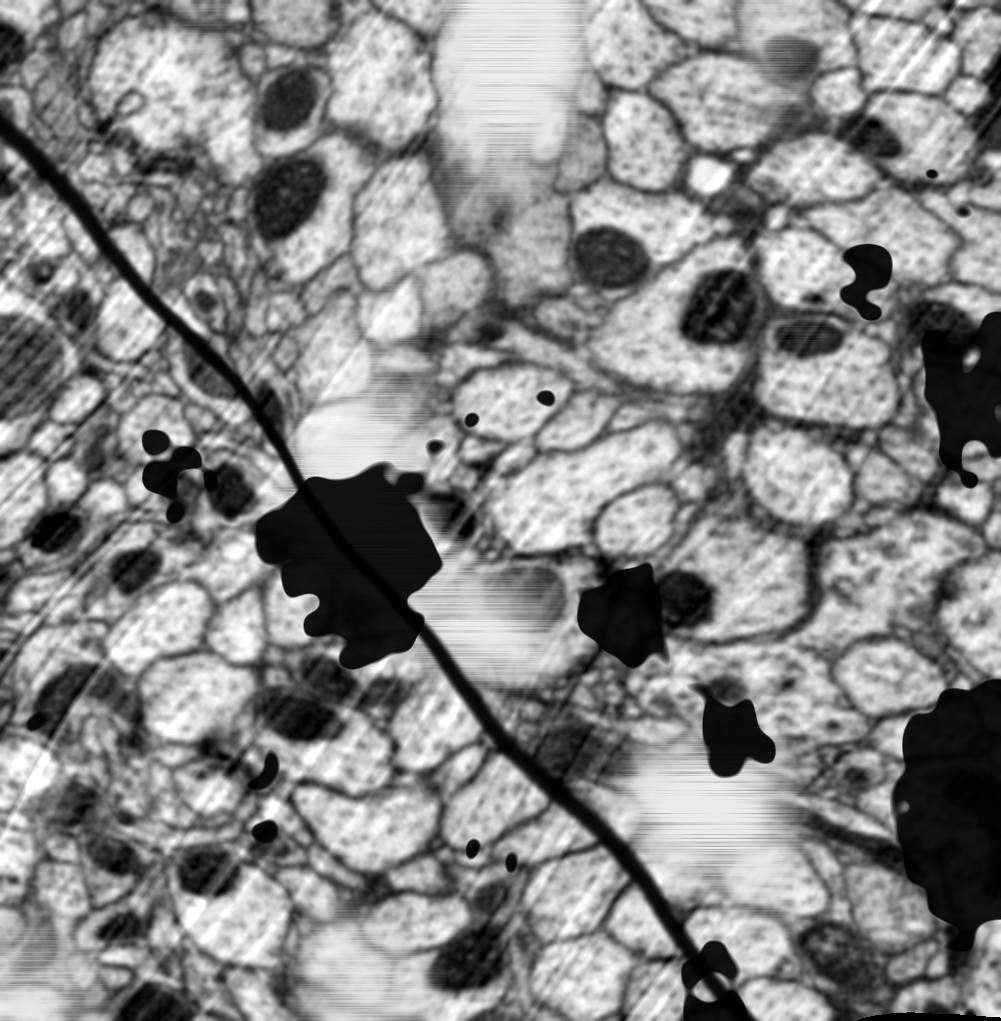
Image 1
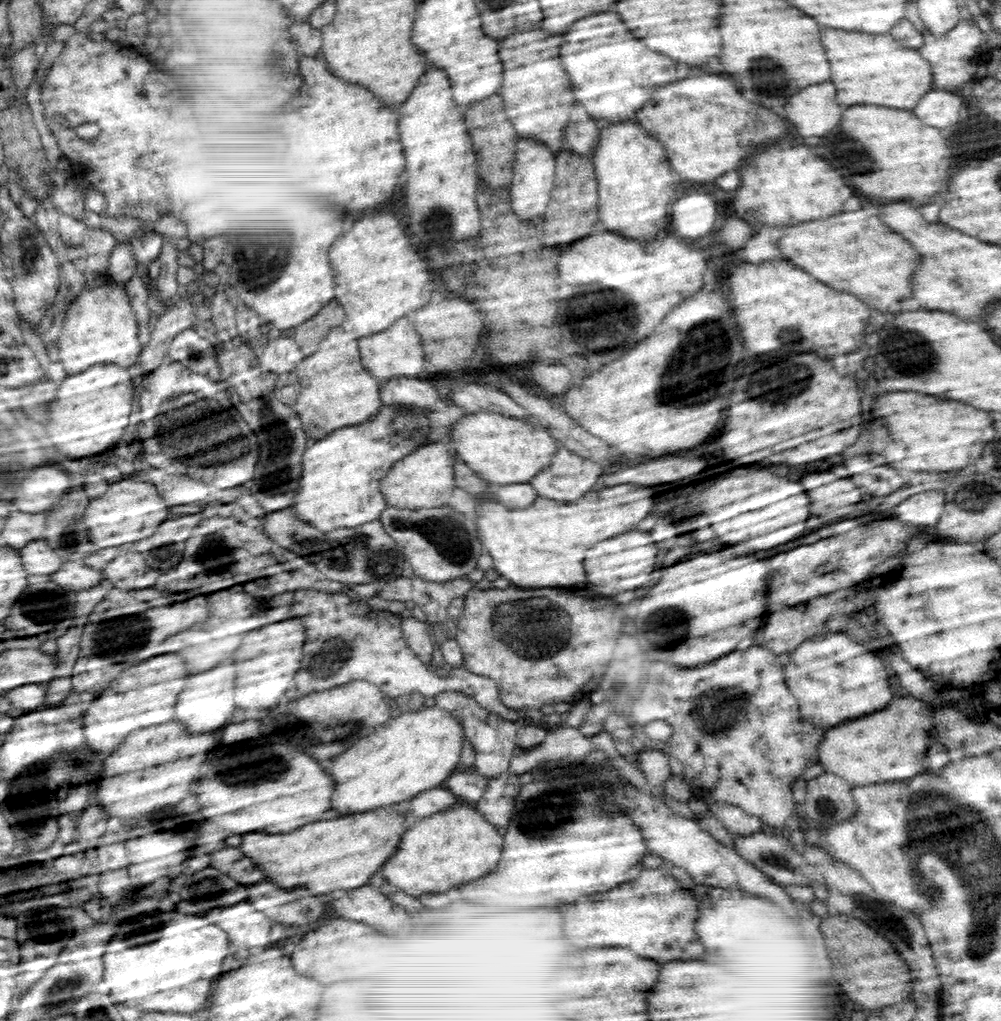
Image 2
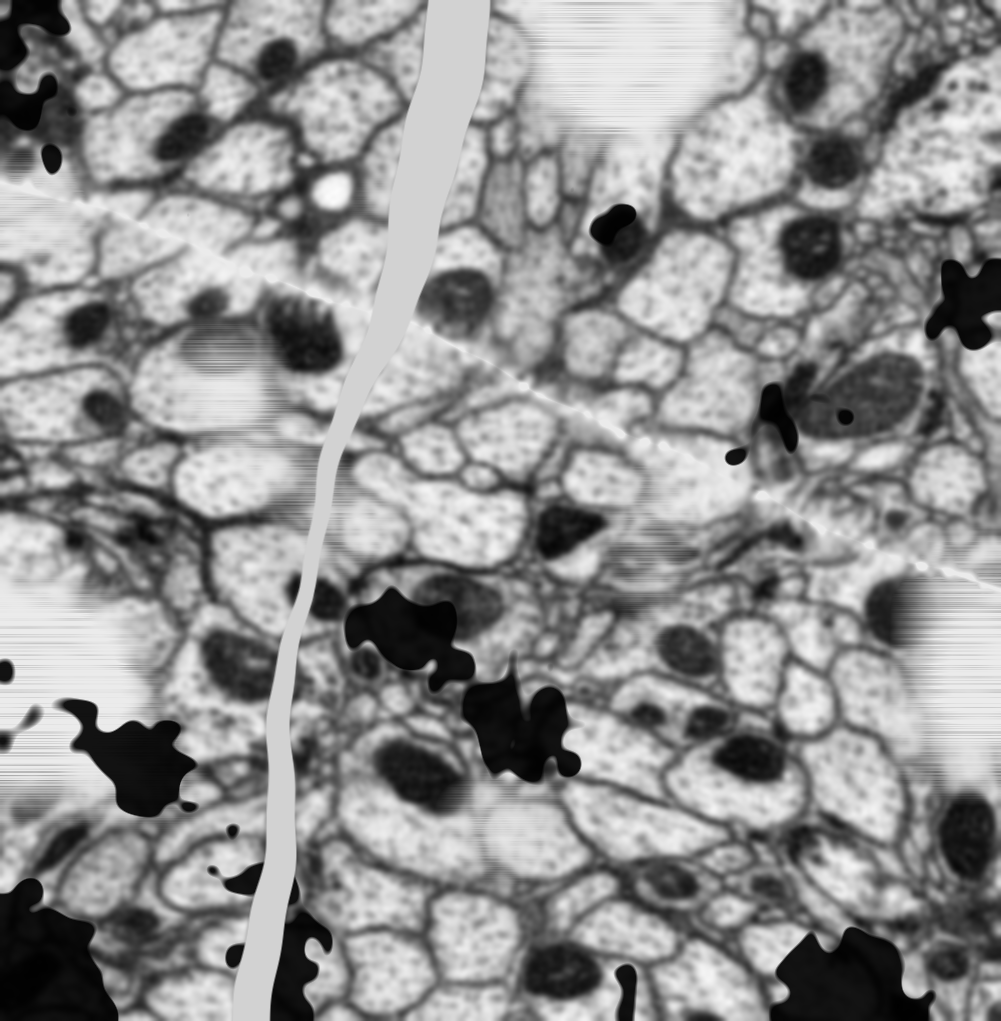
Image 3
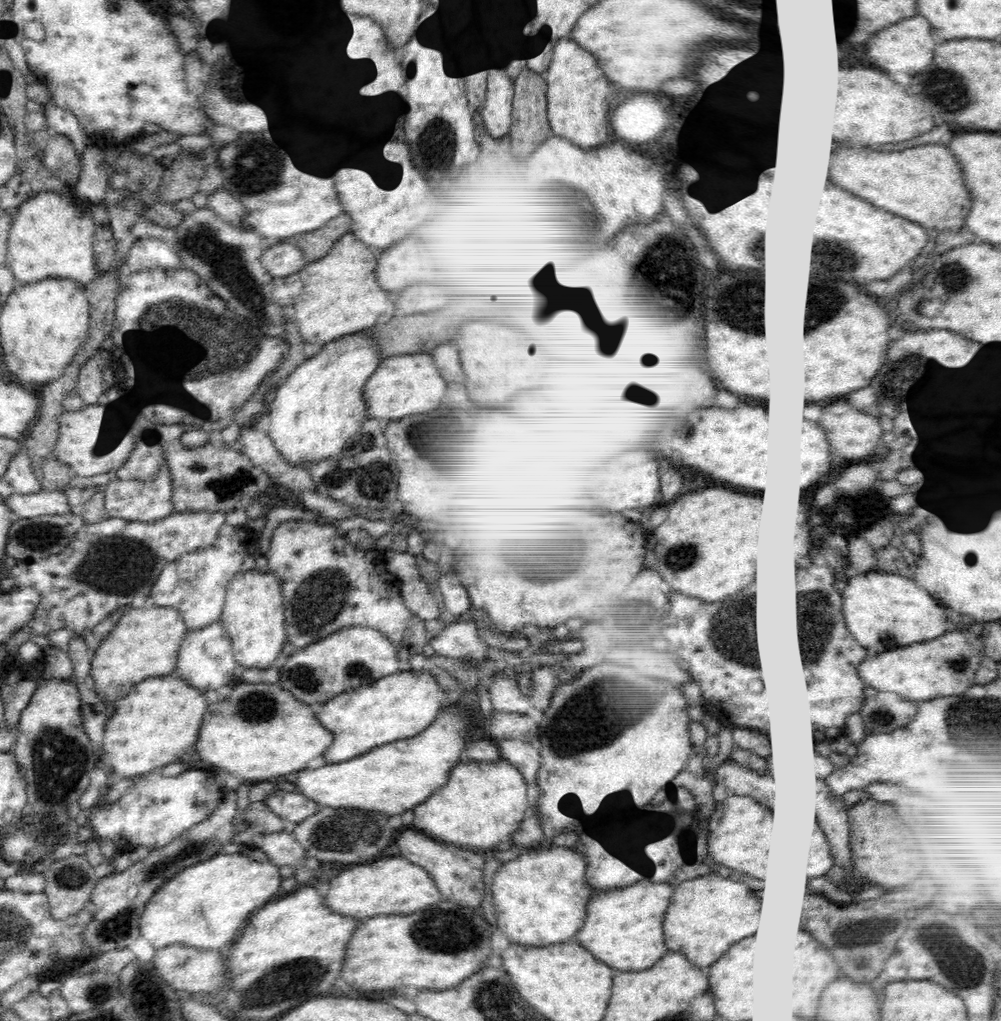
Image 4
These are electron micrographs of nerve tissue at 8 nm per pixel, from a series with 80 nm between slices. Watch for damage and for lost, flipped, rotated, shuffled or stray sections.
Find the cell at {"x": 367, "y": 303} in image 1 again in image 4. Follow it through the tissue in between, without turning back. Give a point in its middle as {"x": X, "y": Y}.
{"x": 409, "y": 263}

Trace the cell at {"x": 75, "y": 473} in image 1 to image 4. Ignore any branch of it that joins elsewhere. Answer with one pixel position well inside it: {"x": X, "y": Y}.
{"x": 23, "y": 480}

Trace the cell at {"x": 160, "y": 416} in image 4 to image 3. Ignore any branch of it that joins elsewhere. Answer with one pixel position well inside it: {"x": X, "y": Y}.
{"x": 882, "y": 457}

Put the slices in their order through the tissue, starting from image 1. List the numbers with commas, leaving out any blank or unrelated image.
1, 2, 3, 4

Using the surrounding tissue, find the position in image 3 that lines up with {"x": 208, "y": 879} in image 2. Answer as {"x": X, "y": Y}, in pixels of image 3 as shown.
{"x": 773, "y": 880}

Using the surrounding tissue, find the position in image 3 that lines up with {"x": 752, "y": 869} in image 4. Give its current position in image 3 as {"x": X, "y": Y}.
{"x": 221, "y": 905}

